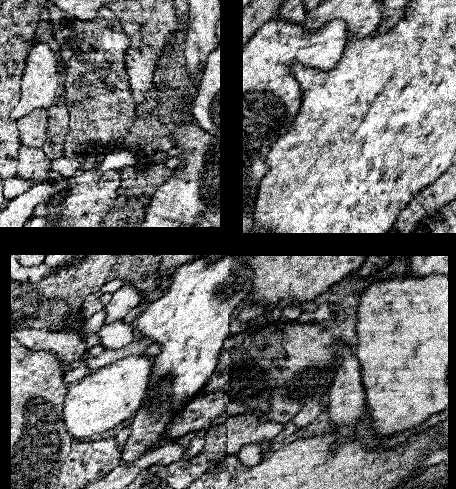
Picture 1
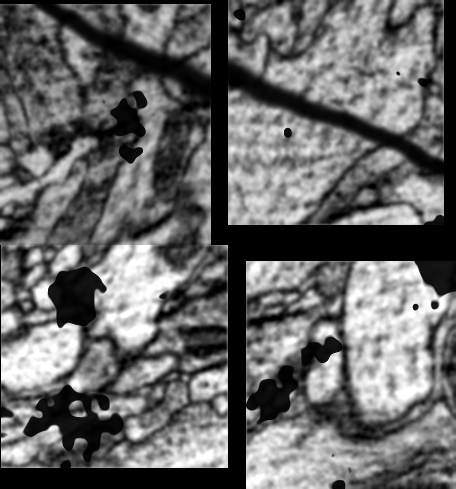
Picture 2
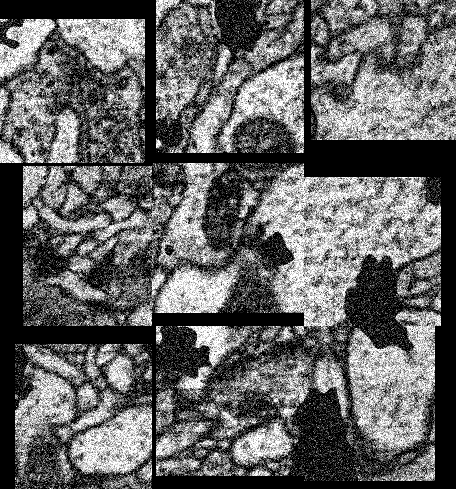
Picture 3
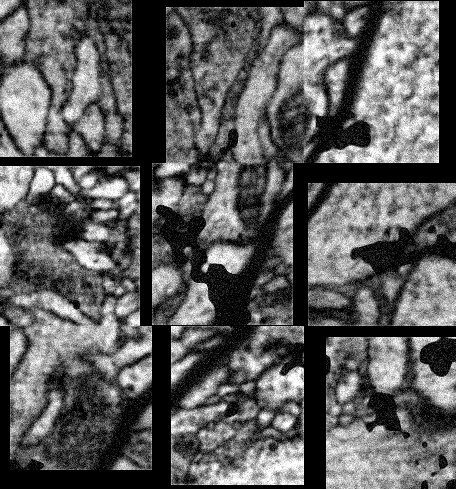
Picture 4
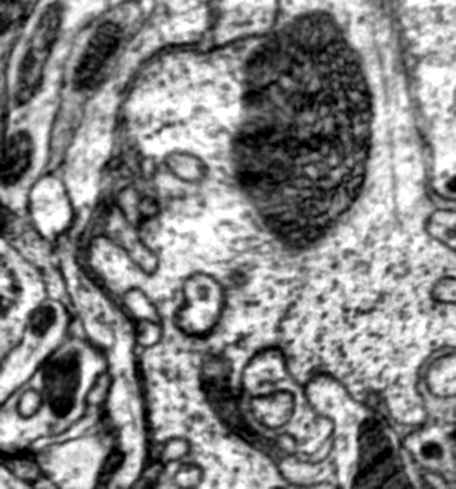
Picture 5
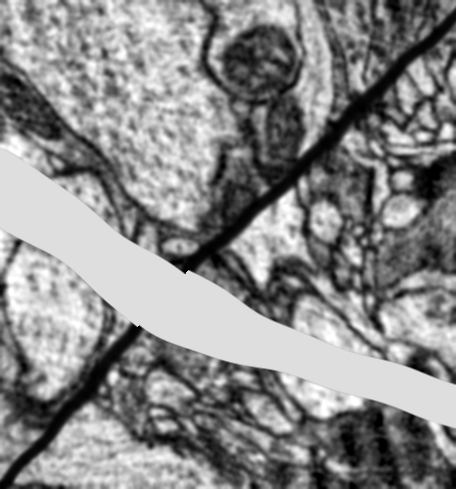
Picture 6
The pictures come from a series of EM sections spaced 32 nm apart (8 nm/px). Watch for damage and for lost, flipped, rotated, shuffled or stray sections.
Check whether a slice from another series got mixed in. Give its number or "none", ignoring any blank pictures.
5

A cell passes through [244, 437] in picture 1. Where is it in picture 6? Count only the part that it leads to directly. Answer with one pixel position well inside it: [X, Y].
[165, 390]

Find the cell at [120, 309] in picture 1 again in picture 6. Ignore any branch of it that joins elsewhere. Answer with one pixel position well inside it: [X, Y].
[325, 222]

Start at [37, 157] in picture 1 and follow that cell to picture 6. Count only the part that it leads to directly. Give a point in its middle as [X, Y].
[425, 116]

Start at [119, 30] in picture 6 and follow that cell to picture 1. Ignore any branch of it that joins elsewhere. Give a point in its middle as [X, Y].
[398, 110]

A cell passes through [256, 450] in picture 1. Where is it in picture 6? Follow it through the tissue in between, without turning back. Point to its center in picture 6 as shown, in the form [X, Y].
[167, 425]

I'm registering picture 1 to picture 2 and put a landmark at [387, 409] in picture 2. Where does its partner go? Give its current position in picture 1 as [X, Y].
[406, 419]

